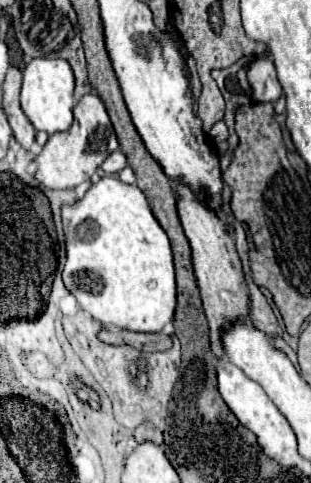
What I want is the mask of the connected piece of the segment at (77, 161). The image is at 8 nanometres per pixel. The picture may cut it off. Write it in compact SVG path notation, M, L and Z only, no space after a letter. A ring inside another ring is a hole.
M95 91L81 97L81 101L73 109L73 115L79 125L79 133L69 135L69 131L61 131L61 133L51 135L47 145L43 147L43 153L35 159L39 165L39 171L35 177L49 189L67 189L67 187L75 187L79 183L89 181L91 175L99 169L99 165L115 149L119 149L117 135L113 131L109 115L107 115L105 103L101 101L101 97Z

